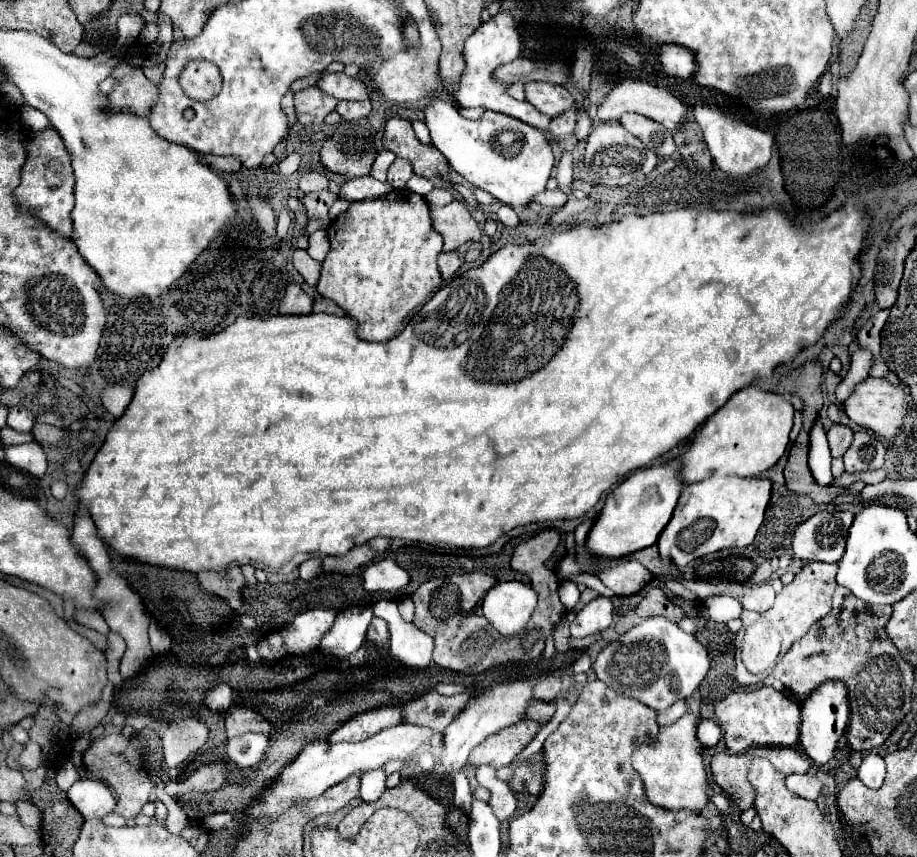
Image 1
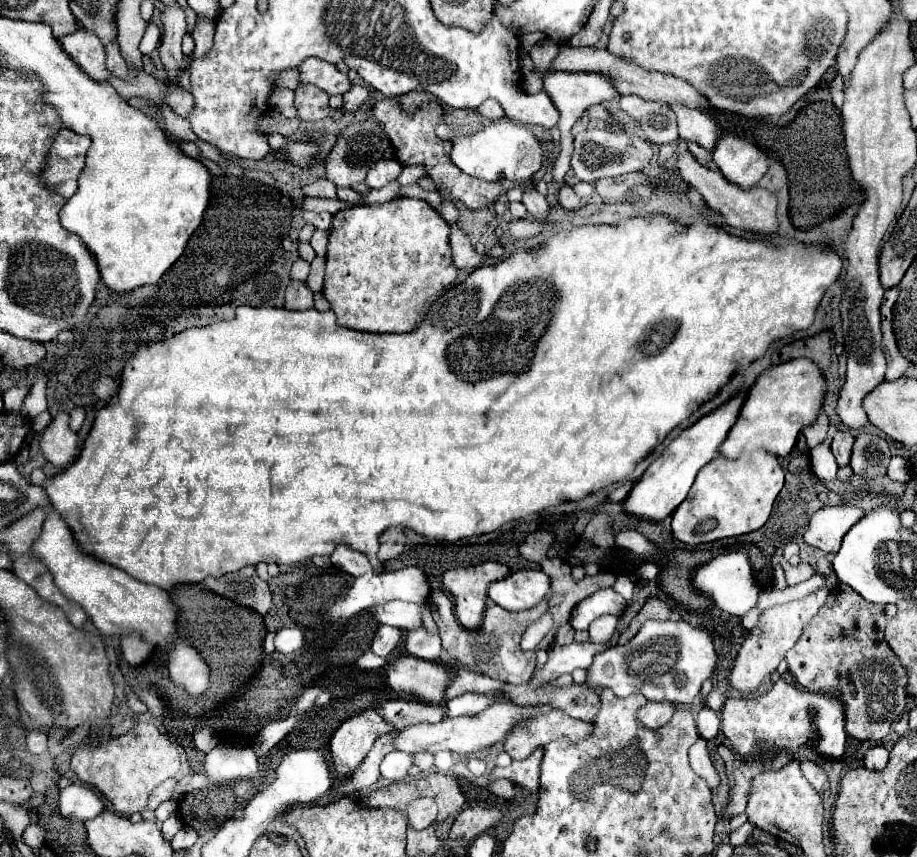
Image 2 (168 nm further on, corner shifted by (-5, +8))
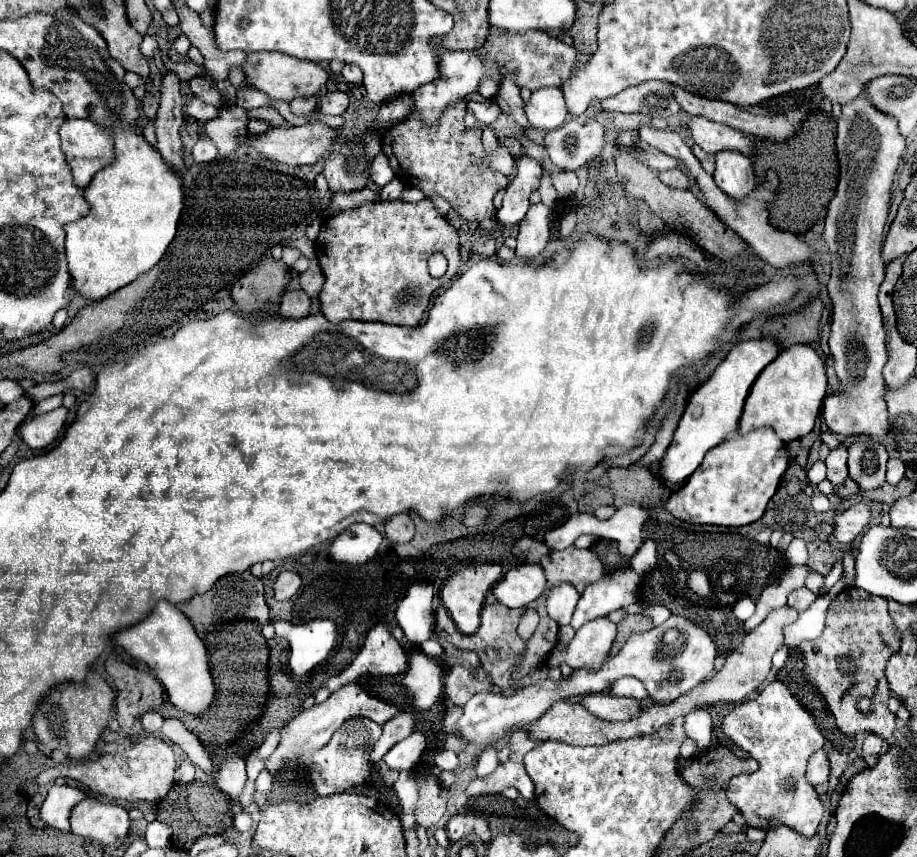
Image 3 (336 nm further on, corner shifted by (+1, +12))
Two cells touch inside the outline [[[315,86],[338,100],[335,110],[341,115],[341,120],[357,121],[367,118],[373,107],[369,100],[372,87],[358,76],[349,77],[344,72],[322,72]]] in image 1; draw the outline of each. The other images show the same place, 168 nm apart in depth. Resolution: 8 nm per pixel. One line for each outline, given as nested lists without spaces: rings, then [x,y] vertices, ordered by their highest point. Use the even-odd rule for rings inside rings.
[[[322,72],[315,86],[337,100],[363,101],[363,99],[369,99],[372,92],[372,87],[363,82],[360,77],[349,77],[344,72]]]
[[[363,99],[363,101],[338,100],[335,110],[341,115],[341,120],[357,121],[364,117],[367,118],[372,107],[369,99]]]

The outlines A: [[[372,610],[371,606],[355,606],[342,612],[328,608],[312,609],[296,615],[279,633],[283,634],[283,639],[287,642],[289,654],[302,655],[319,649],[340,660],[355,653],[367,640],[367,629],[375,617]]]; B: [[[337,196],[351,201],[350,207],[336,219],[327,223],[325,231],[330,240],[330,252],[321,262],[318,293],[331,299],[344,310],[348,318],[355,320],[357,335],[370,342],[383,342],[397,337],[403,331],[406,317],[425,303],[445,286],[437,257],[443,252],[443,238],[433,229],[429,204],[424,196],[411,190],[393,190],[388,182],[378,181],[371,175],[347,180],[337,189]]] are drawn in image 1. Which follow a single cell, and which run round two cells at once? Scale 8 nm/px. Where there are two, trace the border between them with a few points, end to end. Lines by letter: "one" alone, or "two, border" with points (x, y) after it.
A: two, border (339, 612), (330, 630), (320, 640), (318, 648)
B: two, border (392, 190), (383, 196), (353, 200), (351, 202)

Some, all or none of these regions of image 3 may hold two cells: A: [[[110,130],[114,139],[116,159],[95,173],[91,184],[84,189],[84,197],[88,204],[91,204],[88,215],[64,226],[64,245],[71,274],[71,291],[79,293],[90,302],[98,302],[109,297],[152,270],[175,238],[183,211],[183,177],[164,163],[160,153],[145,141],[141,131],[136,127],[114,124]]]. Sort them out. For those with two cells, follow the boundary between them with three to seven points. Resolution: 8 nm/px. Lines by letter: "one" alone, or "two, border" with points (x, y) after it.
A: one

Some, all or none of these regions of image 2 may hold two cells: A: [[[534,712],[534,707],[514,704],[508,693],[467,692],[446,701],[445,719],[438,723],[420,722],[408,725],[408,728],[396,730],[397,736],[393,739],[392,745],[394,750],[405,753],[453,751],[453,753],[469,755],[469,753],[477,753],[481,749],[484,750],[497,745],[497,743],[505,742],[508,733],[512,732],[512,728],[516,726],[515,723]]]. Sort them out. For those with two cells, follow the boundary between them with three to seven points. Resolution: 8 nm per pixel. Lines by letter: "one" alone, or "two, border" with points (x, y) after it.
A: two, border (512, 703), (503, 700), (494, 701), (482, 711), (472, 715), (446, 716)

